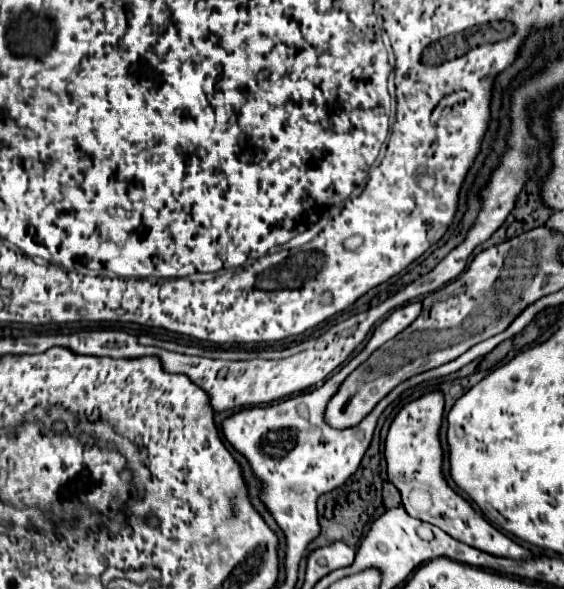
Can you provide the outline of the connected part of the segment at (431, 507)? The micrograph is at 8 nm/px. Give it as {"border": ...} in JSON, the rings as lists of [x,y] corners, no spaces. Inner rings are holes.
{"border":[[[428,393],[420,397],[418,401],[408,403],[392,421],[388,437],[386,437],[386,463],[388,463],[388,477],[396,485],[396,489],[402,495],[404,509],[410,517],[422,519],[426,523],[432,523],[446,531],[448,535],[456,537],[462,543],[468,543],[470,547],[476,547],[480,551],[486,551],[496,557],[510,557],[510,559],[526,559],[532,553],[512,539],[508,539],[504,533],[500,533],[494,525],[490,525],[476,509],[458,495],[442,473],[444,463],[444,451],[440,443],[440,427],[442,427],[442,413],[444,413],[444,397],[442,393]]]}

